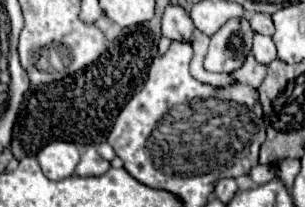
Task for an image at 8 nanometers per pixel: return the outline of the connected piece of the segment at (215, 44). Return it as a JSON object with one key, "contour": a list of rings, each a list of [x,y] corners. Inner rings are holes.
{"contour":[[[228,20],[212,38],[204,68],[208,72],[234,72],[252,50],[252,28],[246,20]]]}

